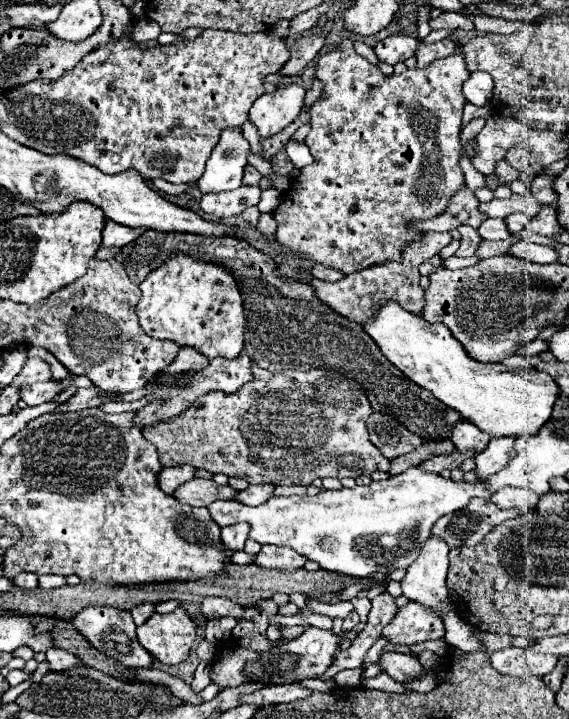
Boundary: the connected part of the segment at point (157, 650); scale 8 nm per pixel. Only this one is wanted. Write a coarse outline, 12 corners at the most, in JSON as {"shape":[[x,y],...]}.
{"shape":[[184,608],[152,614],[136,636],[154,658],[188,658],[198,624]]}

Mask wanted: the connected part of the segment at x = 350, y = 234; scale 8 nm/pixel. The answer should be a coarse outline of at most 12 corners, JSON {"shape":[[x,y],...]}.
{"shape":[[464,50],[316,64],[314,164],[276,240],[344,274],[400,260],[464,182]]}

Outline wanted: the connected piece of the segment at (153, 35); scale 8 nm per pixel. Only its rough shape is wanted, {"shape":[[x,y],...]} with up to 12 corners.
{"shape":[[148,18],[138,20],[132,32],[136,44],[156,40],[160,26]]}

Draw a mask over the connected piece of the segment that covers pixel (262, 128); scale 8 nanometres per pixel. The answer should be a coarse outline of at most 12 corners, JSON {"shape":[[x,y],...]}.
{"shape":[[298,82],[262,94],[250,108],[260,138],[278,134],[304,108]]}

